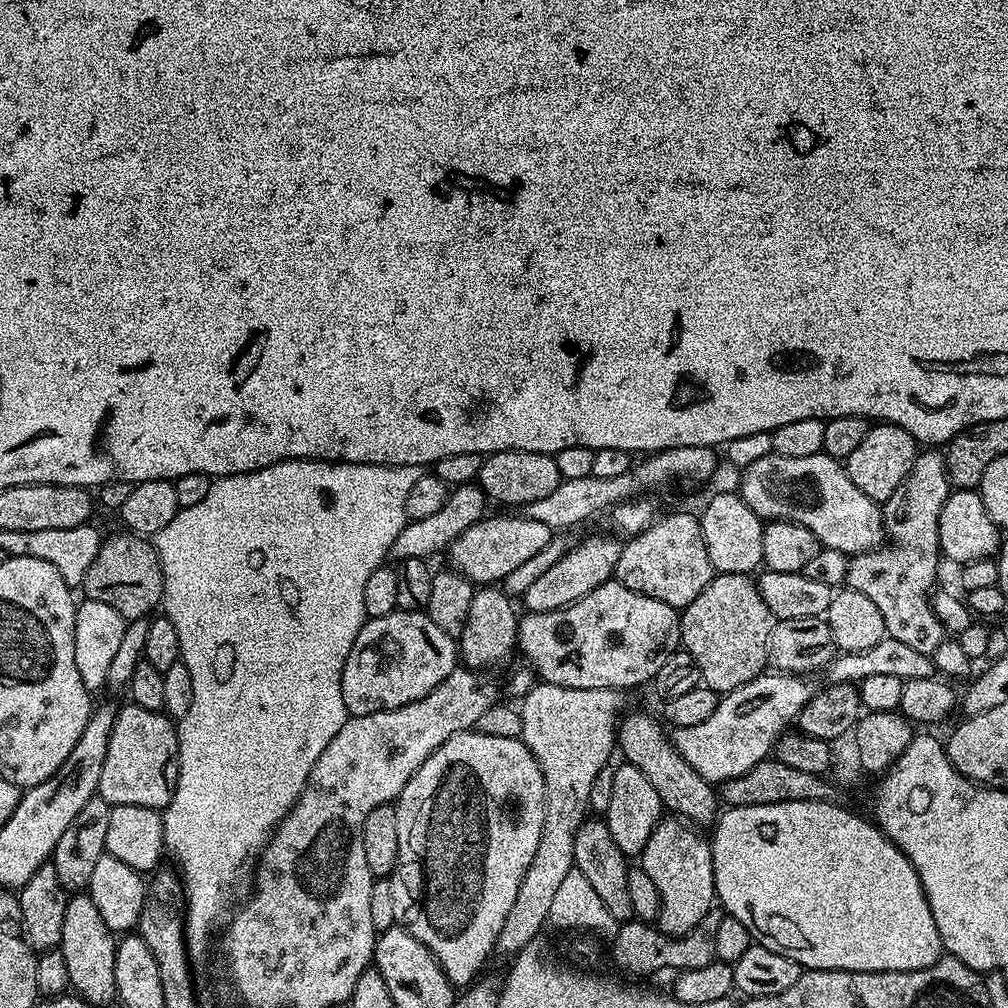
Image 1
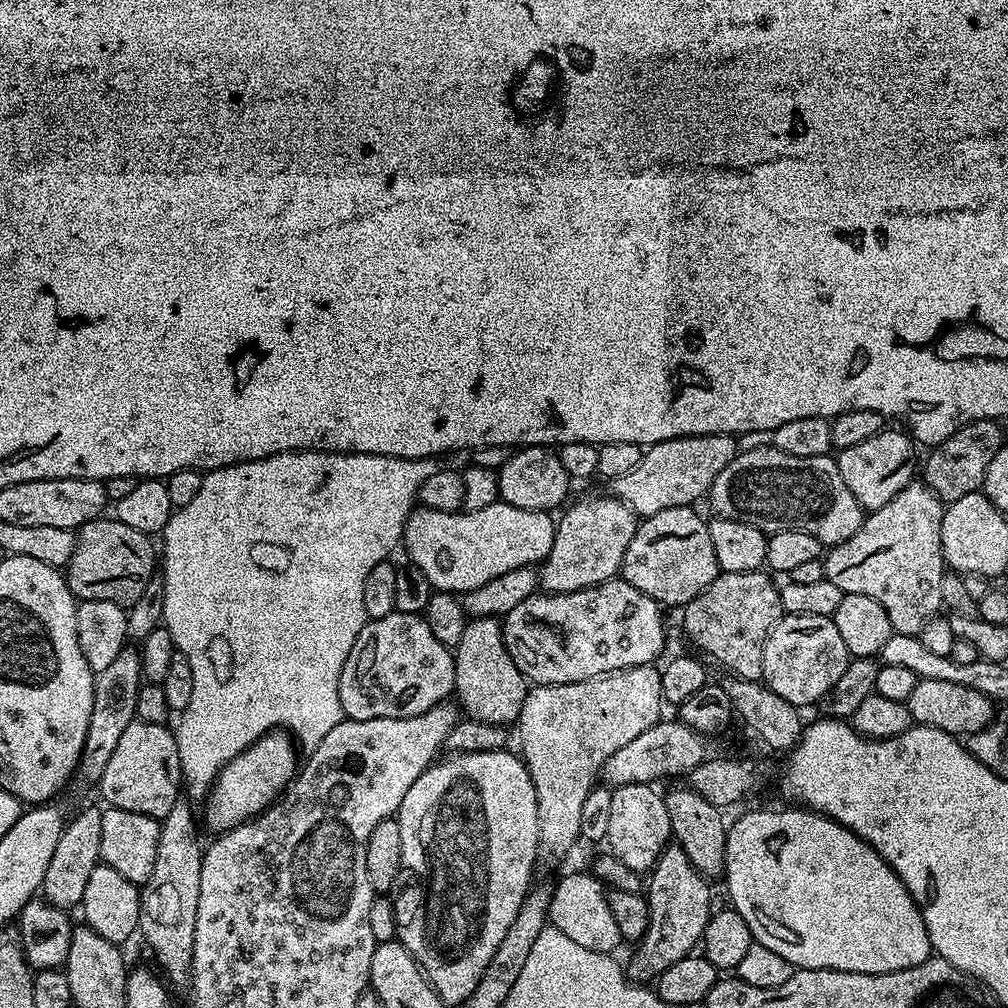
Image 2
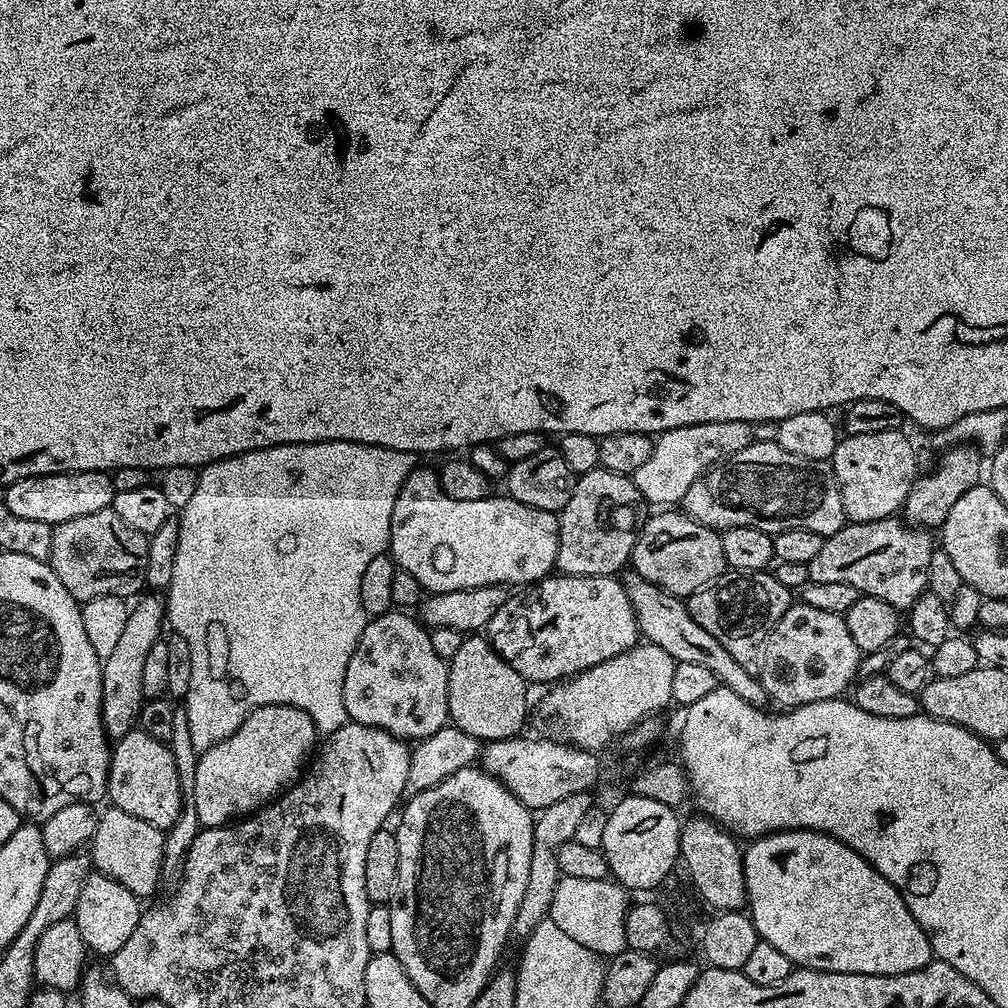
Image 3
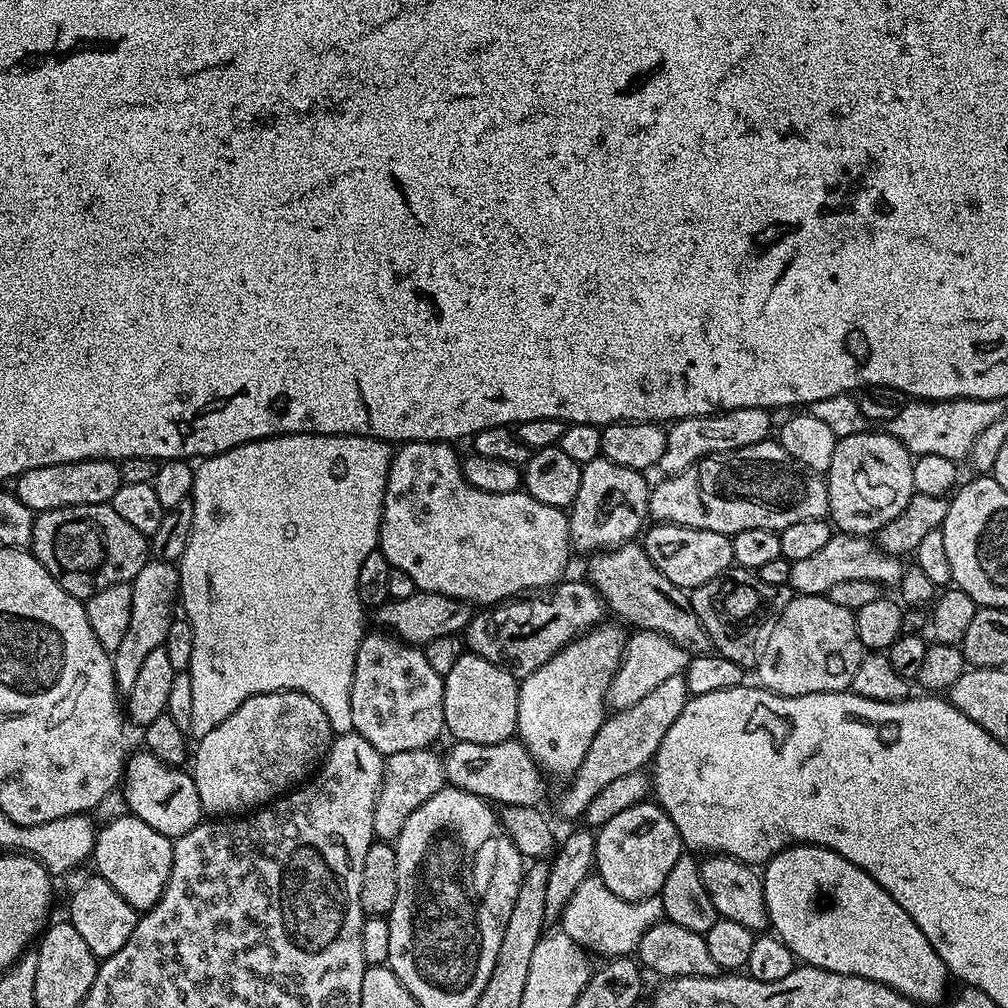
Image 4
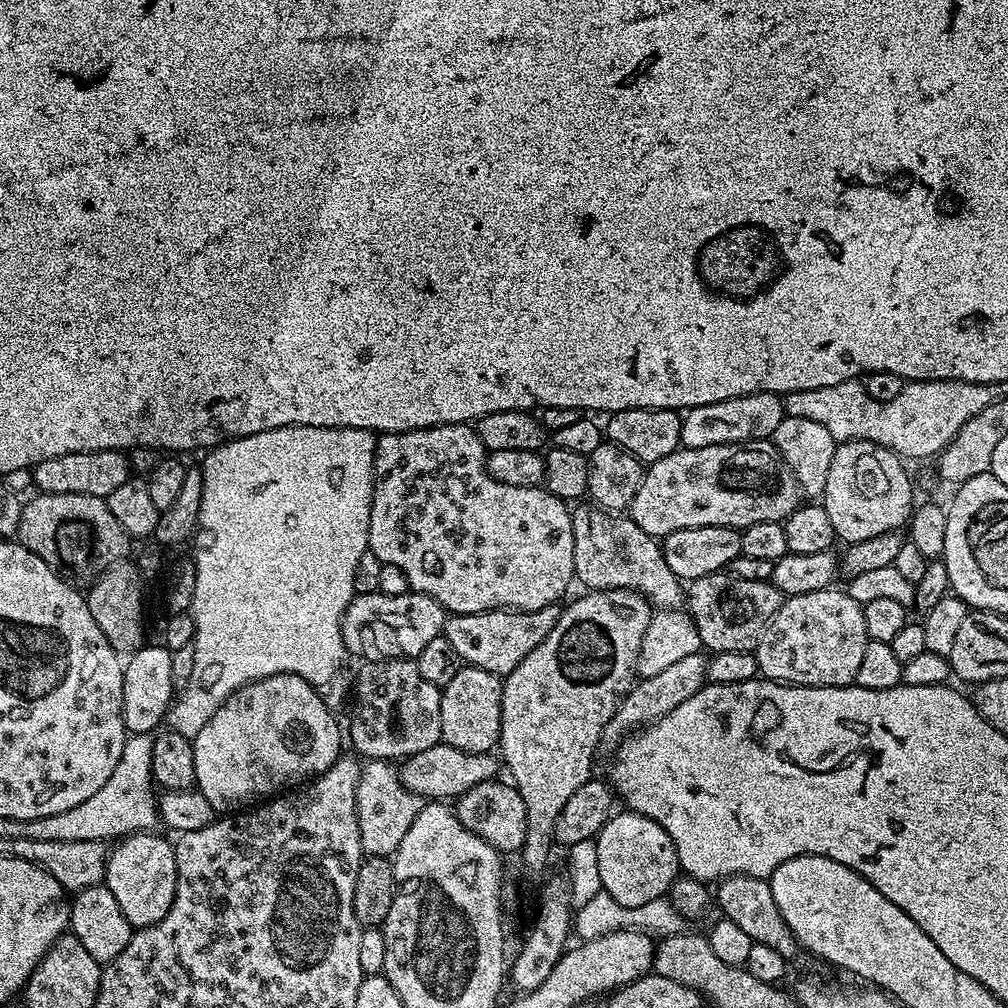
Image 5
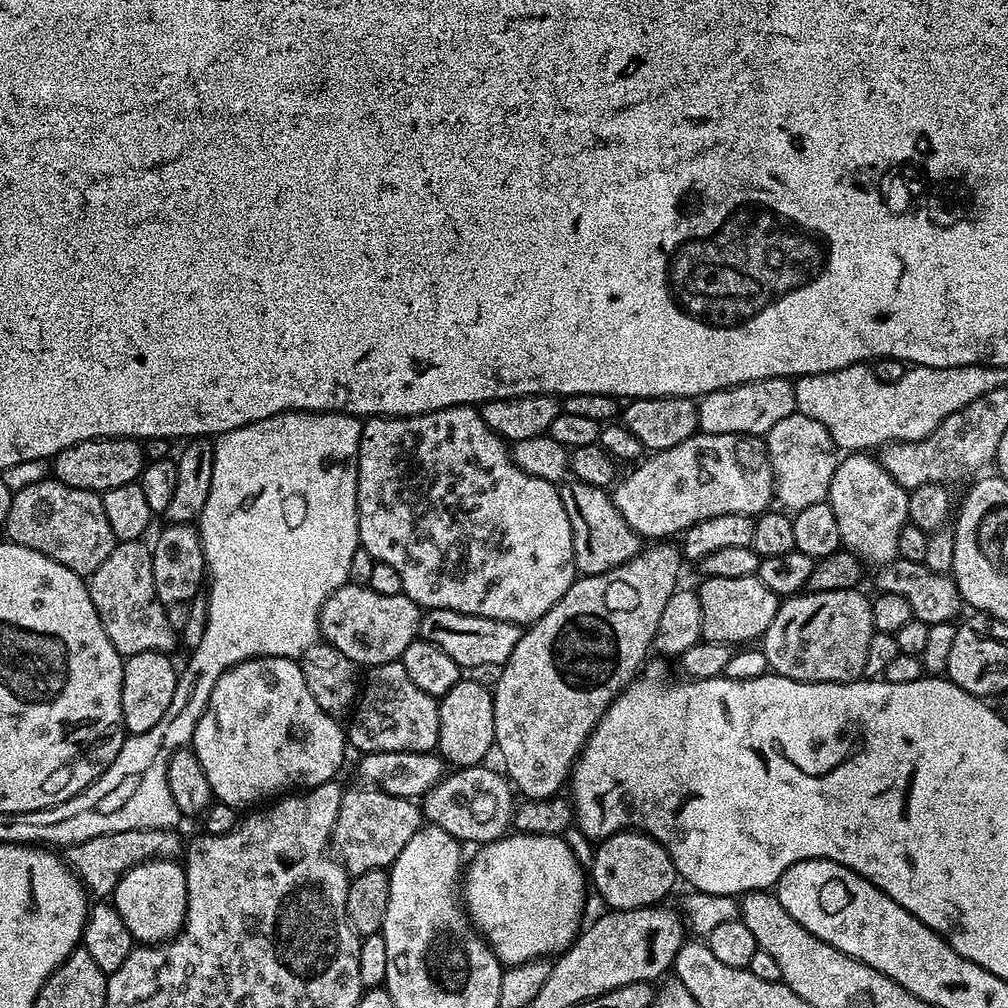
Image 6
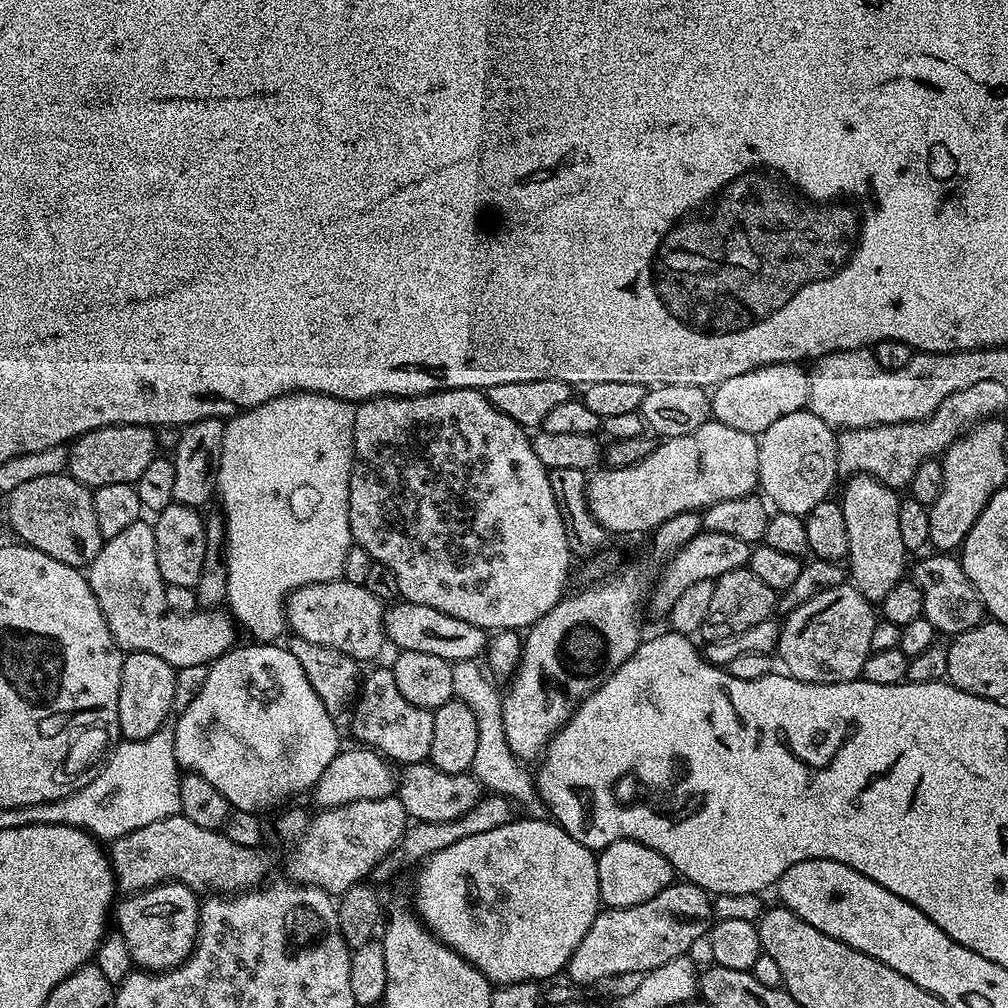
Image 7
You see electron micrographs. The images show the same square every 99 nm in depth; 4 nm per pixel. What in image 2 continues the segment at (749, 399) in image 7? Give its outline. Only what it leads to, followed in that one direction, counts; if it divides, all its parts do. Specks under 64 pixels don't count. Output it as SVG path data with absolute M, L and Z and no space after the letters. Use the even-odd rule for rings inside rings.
M722 434L705 436L683 436L651 445L641 455L638 466L614 482L614 495L617 500L631 506L637 517L653 516L658 510L686 508L695 505L696 499L707 497L708 488L730 466L737 456L737 437Z

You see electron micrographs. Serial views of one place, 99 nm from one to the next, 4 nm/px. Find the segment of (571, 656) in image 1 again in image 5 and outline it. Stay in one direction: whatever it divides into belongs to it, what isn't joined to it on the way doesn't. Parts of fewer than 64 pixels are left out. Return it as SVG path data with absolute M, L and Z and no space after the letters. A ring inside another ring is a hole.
M551 604L538 610L521 612L519 610L497 610L494 612L475 612L474 614L452 614L444 621L442 635L458 650L465 665L490 670L501 678L508 676L554 630L554 622L561 609Z

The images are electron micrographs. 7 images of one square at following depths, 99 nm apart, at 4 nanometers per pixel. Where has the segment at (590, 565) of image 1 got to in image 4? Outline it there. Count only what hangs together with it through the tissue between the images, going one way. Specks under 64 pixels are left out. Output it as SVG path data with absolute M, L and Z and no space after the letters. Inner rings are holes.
M601 455L597 460L583 465L578 482L578 498L574 498L568 512L573 549L577 553L595 554L635 541L645 531L644 519L647 521L650 516L648 478L645 473L618 466Z

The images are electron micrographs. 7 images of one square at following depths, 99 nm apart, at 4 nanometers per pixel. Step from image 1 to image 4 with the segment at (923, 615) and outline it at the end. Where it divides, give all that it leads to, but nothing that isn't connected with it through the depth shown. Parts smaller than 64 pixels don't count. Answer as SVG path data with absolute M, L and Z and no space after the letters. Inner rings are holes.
M833 534L830 542L826 542L826 546L822 546L822 550L816 551L813 556L792 561L788 584L793 593L802 596L822 596L827 594L830 586L838 586L838 582L851 582L858 578L881 586L896 586L904 577L905 567L905 561L901 557L887 556L880 545L869 537Z

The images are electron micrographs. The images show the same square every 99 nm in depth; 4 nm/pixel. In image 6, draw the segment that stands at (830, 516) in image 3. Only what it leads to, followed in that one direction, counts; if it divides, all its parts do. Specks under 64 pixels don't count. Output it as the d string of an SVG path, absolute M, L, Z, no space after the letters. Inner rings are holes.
M697 431L695 436L686 438L686 442L678 442L678 446L670 446L661 452L652 452L633 468L636 469L624 481L621 479L611 489L610 495L622 518L626 518L628 525L642 538L648 536L672 538L675 532L676 535L682 534L690 526L706 518L714 518L718 514L746 514L755 518L761 512L769 511L771 504L768 503L773 503L776 490L768 446L759 436Z

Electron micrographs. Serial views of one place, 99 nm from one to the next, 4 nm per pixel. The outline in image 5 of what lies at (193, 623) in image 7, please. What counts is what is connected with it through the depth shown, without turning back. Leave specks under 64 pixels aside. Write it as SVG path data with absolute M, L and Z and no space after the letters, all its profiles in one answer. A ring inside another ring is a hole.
M121 562L107 568L87 589L86 599L98 630L106 634L110 646L115 652L131 654L143 648L144 637L144 588L140 585L142 573L135 563Z

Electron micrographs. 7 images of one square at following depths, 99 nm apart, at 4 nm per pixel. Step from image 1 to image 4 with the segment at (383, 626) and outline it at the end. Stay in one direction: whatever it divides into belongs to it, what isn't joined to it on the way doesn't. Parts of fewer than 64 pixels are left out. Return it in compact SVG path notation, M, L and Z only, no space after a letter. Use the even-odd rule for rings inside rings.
M392 634L384 636L365 635L358 646L358 658L354 666L354 682L350 690L350 710L354 714L352 731L357 732L374 750L387 758L390 754L398 754L402 750L422 750L432 748L435 740L445 735L444 727L444 677L438 674L426 662L423 647L405 644L403 640Z

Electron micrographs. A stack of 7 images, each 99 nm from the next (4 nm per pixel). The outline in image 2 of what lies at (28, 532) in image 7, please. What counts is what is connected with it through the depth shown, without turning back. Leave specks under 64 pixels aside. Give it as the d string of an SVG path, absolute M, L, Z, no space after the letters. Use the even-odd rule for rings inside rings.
M115 518L84 524L76 532L76 549L66 569L68 589L77 601L113 600L121 606L132 605L142 598L142 590L146 590L158 572L158 548L152 545L152 540L149 533L133 530Z

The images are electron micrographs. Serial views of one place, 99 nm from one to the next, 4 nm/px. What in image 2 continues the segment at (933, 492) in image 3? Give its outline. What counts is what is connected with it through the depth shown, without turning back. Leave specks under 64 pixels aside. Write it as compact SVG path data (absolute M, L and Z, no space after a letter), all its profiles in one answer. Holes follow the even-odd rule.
M975 420L966 426L962 426L954 434L950 434L950 438L946 438L946 442L935 445L929 451L932 453L929 454L928 461L925 464L923 461L922 464L922 479L930 490L934 490L934 494L939 500L951 502L958 498L966 498L966 494L974 494L983 489L986 470L990 466L994 454L999 448L1005 447L1006 444L1004 432L999 428L1000 426L994 420Z

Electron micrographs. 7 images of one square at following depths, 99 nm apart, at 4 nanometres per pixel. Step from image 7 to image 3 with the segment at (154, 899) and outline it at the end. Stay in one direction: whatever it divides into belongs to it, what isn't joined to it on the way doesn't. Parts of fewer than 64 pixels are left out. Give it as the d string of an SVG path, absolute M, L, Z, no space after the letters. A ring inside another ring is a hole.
M105 807L105 812L99 813L96 829L90 841L90 855L92 867L104 876L114 878L114 882L122 882L130 894L138 898L152 896L160 884L160 876L164 872L164 832L159 828L150 826L150 822L142 822L142 818L134 818L134 814L126 814L126 810Z

